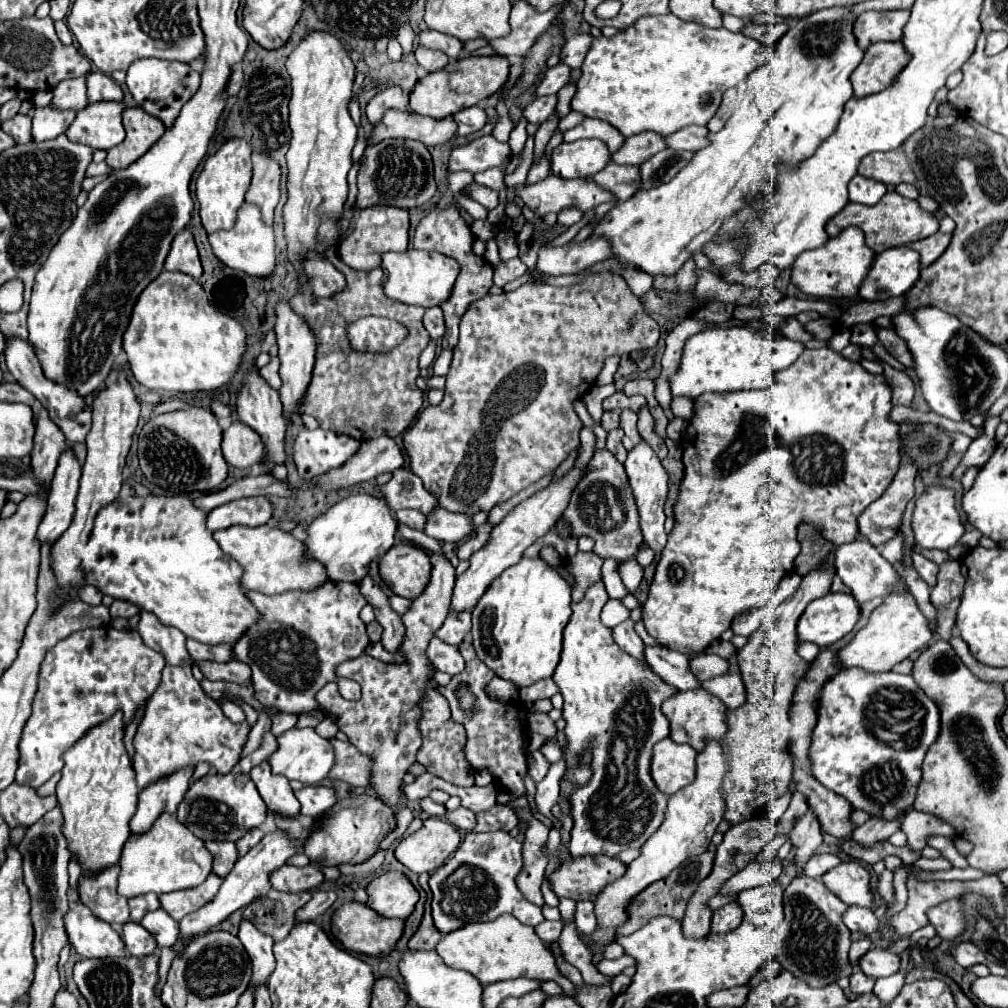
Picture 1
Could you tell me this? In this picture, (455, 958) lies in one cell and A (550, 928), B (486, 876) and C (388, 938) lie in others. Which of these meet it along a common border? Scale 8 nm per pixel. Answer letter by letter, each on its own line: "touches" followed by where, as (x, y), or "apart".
A: touches (540, 938)
B: touches (492, 920)
C: apart

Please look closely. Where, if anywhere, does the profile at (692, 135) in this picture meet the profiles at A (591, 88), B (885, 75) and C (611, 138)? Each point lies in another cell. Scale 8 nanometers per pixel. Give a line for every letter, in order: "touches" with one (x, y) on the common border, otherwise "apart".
A: touches (686, 126)
B: apart
C: apart

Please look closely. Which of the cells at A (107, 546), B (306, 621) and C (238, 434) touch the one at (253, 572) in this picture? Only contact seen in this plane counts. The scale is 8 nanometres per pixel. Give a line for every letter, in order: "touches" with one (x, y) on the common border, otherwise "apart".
A: touches (231, 558)
B: touches (287, 591)
C: apart

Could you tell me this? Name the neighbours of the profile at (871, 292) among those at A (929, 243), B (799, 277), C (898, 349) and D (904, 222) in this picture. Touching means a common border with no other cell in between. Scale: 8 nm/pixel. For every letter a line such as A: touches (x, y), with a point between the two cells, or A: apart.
A: touches (918, 254)
B: touches (865, 275)
C: apart
D: touches (890, 248)

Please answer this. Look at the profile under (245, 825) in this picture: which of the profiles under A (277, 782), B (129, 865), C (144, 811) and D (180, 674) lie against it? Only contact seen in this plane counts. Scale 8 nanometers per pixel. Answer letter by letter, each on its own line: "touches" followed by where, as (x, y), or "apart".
A: touches (258, 792)
B: touches (188, 828)
C: touches (182, 798)
D: touches (223, 773)

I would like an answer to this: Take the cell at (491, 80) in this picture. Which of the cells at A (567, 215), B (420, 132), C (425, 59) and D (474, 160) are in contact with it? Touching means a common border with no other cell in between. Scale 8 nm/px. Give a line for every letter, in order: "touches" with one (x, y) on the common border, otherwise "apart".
A: apart
B: touches (431, 117)
C: touches (440, 68)
D: apart

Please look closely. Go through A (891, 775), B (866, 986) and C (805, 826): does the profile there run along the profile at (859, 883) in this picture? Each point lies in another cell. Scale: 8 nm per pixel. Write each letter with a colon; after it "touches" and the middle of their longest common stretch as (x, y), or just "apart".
A: apart
B: apart
C: apart

